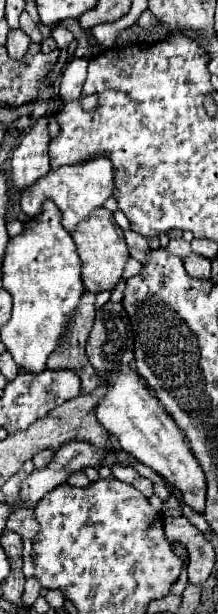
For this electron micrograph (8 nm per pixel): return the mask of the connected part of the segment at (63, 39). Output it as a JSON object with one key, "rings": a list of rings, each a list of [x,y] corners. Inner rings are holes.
{"rings":[[[57,28],[57,30],[53,30],[51,36],[57,40],[59,48],[69,48],[69,44],[73,42],[73,34],[67,28]]]}

